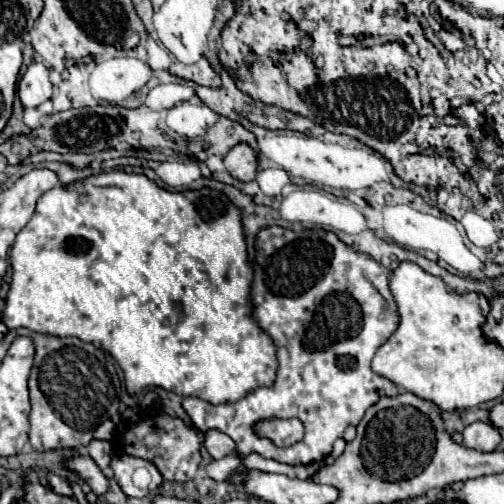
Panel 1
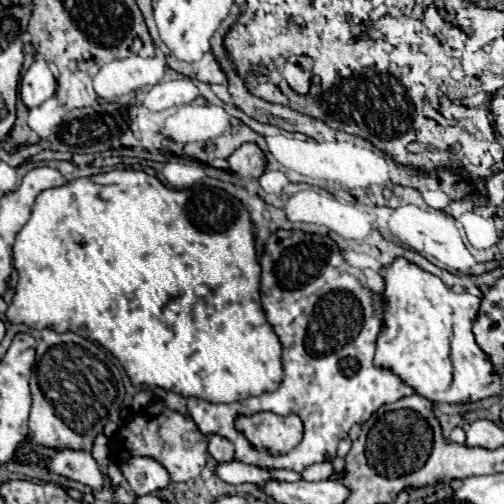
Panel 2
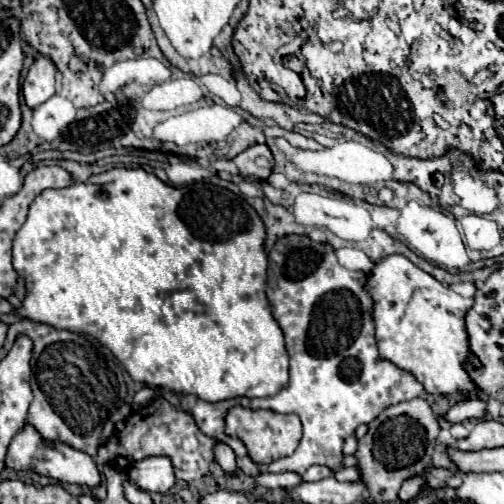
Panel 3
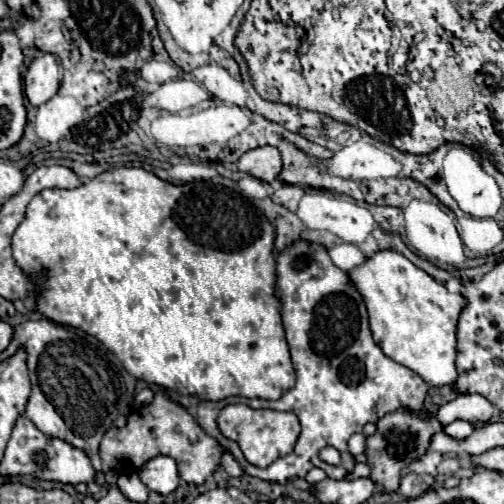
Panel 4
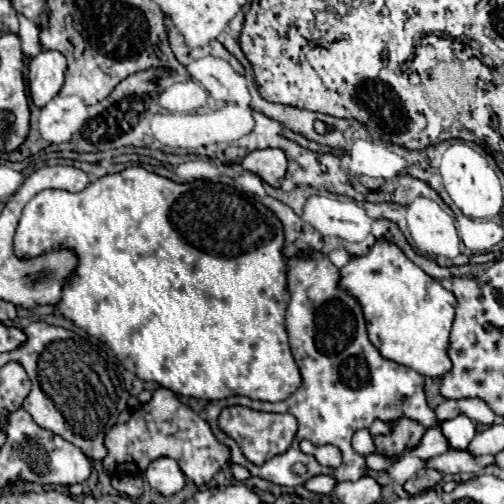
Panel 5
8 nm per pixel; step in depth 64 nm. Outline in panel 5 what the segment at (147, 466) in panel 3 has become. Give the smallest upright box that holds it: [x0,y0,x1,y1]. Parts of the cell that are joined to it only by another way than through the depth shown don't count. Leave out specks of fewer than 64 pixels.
[144,458,186,496]

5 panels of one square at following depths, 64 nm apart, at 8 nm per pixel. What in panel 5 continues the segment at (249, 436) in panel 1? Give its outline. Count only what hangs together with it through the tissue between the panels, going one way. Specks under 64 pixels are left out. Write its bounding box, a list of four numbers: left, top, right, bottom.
[204,252,438,486]

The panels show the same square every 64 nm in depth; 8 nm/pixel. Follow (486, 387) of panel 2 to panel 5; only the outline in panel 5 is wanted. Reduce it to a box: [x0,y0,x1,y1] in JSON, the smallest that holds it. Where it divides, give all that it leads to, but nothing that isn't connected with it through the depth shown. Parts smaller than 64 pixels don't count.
[340,238,456,378]

